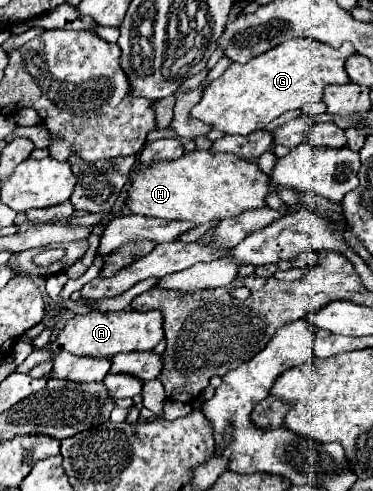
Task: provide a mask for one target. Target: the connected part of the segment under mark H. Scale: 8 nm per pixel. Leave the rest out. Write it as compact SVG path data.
M194 150L178 160L160 160L154 164L138 162L130 170L128 208L132 214L164 218L164 220L188 220L196 226L226 220L238 216L238 212L266 206L264 198L270 192L268 176L258 164L242 160L228 152Z

